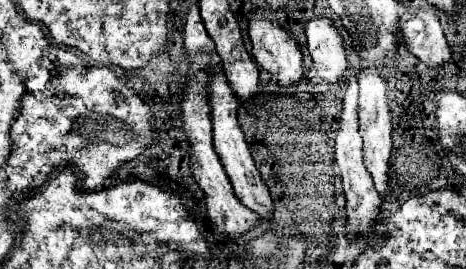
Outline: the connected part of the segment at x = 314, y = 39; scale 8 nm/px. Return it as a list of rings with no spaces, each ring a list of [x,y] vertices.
[[[314,18],[306,24],[308,52],[314,68],[324,82],[338,82],[348,68],[342,36],[328,18]]]

